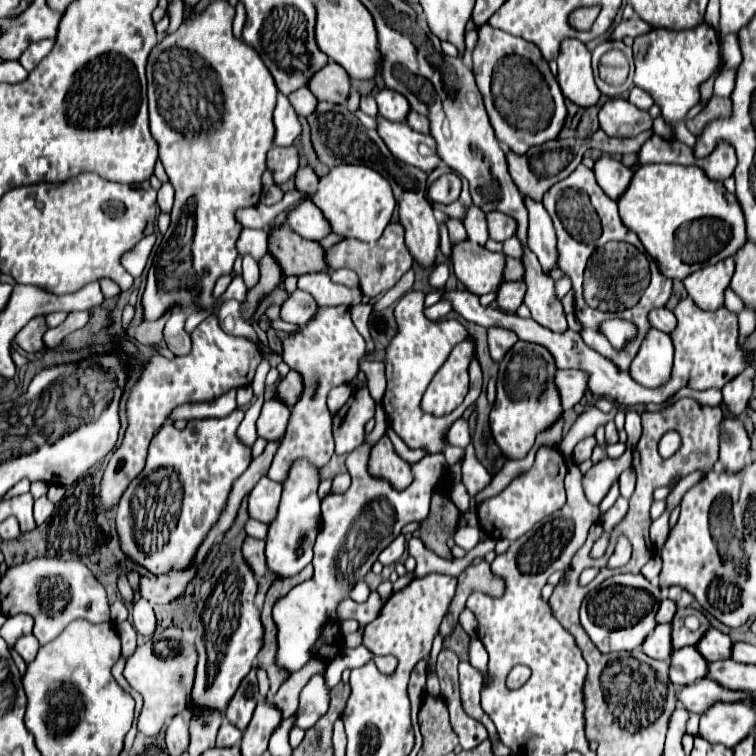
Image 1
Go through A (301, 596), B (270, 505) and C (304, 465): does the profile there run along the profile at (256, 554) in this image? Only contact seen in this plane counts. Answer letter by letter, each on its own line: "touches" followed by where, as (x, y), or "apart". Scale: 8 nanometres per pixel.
A: apart
B: apart
C: touches (265, 555)

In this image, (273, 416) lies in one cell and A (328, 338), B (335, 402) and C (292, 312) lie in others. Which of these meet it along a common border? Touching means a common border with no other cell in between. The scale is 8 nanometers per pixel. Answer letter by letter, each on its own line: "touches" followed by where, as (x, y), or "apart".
A: touches (286, 426)
B: apart
C: apart

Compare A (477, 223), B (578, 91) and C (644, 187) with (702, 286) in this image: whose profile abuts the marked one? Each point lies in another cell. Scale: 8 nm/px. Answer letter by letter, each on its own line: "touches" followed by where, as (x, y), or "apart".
A: apart
B: apart
C: touches (706, 266)

